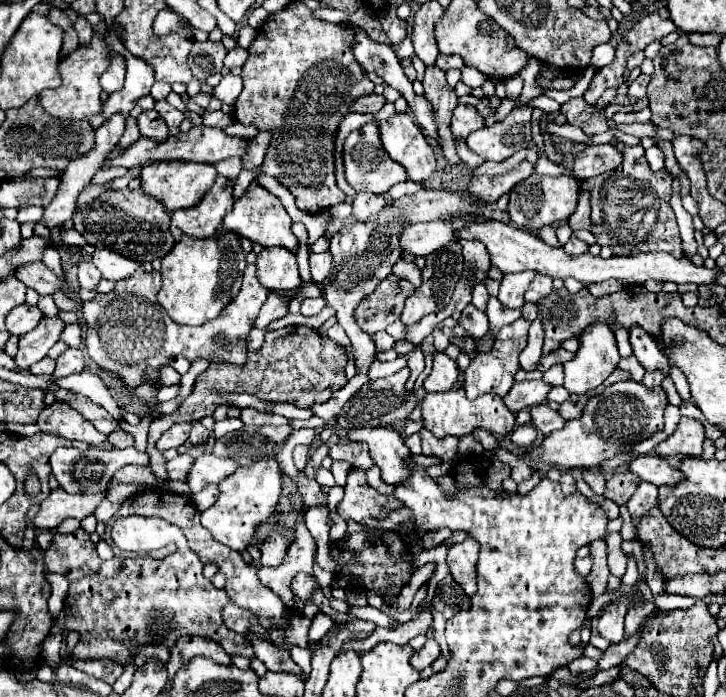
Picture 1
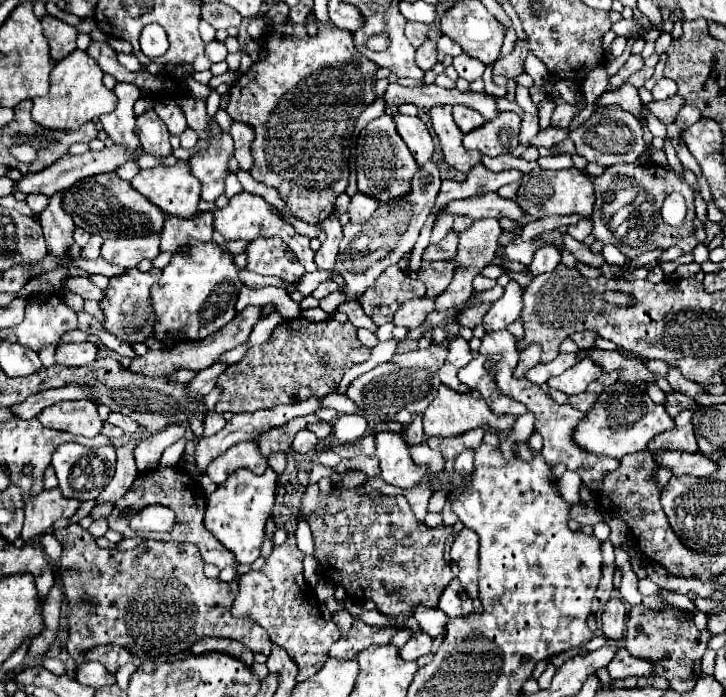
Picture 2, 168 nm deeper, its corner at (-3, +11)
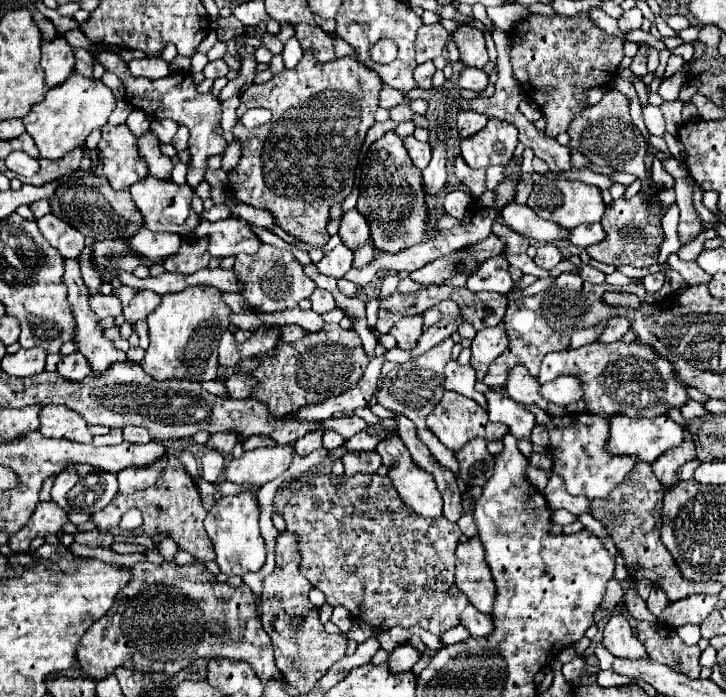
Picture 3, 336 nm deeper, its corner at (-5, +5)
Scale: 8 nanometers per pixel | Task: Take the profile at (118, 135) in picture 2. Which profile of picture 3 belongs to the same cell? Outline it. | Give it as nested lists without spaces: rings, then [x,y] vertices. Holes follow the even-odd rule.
[[[125,124],[103,126],[99,142],[99,154],[103,160],[103,176],[109,180],[113,190],[131,188],[149,176],[147,162],[137,150],[137,138]]]

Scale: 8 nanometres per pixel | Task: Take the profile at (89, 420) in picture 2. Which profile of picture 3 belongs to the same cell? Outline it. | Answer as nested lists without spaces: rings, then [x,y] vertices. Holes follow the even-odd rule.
[[[45,406],[39,412],[39,432],[45,438],[59,438],[89,444],[93,440],[87,422],[67,406]]]

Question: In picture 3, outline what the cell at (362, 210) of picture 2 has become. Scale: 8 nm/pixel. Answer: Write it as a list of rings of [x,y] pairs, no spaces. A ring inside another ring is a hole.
[[[349,210],[341,218],[339,238],[349,250],[357,250],[359,246],[363,246],[363,242],[369,240],[369,224],[367,224],[367,220],[357,210]]]

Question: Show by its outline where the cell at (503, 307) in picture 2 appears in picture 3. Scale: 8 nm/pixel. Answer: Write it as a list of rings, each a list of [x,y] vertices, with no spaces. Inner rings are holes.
[[[503,324],[477,332],[477,336],[471,342],[471,366],[477,370],[479,382],[485,378],[489,364],[503,354],[507,342],[509,340],[503,330]]]

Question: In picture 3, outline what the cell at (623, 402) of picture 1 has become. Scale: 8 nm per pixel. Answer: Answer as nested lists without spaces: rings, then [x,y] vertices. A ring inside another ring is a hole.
[[[615,416],[611,418],[611,438],[609,438],[609,452],[611,454],[635,454],[639,456],[641,462],[653,462],[657,460],[663,452],[667,452],[669,448],[675,448],[683,442],[683,432],[685,428],[679,426],[677,422],[673,422],[669,416],[659,416],[659,418],[627,418],[627,416]]]

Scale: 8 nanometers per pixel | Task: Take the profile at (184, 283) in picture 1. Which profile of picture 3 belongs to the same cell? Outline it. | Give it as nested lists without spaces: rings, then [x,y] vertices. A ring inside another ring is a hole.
[[[189,286],[181,292],[165,294],[161,306],[147,316],[149,348],[141,362],[137,362],[151,378],[159,382],[183,378],[191,382],[205,382],[217,378],[219,358],[217,346],[223,332],[229,328],[231,310],[221,300],[221,292],[209,286]]]

